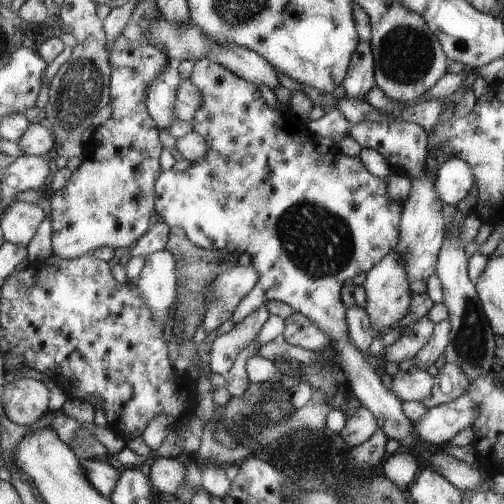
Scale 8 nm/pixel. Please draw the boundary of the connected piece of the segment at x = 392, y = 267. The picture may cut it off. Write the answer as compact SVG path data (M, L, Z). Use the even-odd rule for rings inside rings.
M391 249L377 264L374 264L366 272L362 282L366 296L364 309L374 330L374 337L377 335L382 336L384 328L395 325L410 306L410 296L412 293L409 290L406 265L402 263L398 254L398 252Z

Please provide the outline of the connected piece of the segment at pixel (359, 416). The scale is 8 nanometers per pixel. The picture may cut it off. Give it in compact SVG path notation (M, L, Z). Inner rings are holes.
M360 406L353 410L351 416L345 419L340 437L343 442L353 448L365 442L376 430L375 417L365 407Z

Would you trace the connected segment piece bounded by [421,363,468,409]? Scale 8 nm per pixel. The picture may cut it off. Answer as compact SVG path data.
M445 363L441 371L432 371L433 386L430 395L421 402L426 409L448 403L466 392L468 380L453 363Z

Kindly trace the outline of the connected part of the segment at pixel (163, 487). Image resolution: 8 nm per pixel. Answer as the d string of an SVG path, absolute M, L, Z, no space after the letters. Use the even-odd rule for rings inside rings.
M153 454L149 463L149 475L147 479L157 488L159 494L174 495L176 488L181 486L184 476L187 474L185 465L176 458L162 457Z

